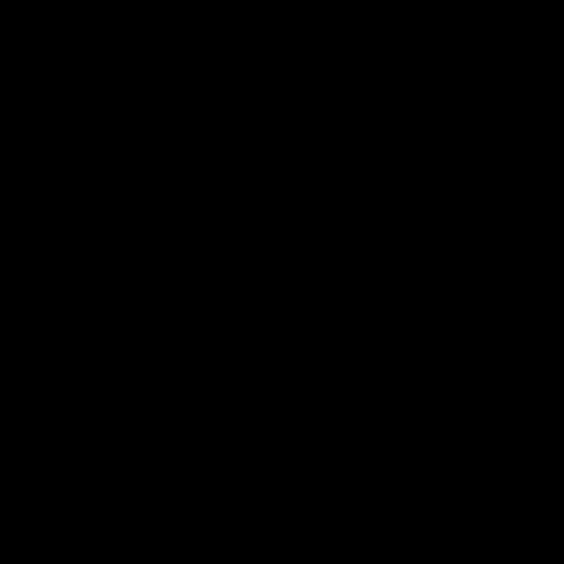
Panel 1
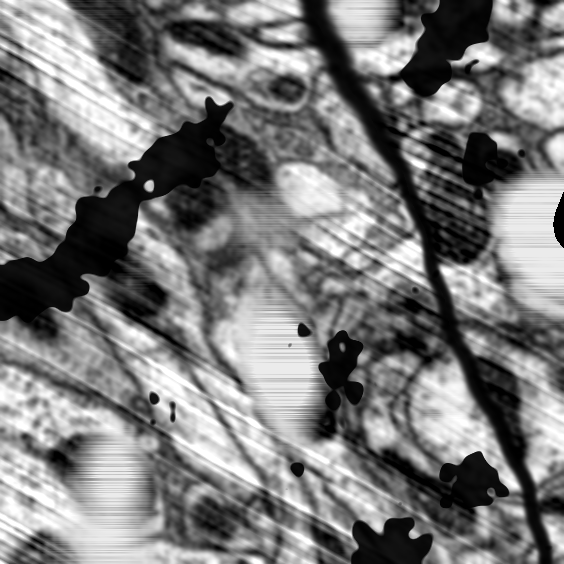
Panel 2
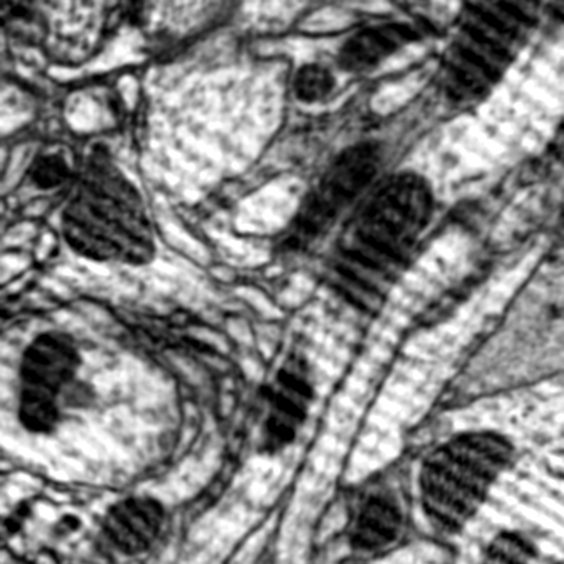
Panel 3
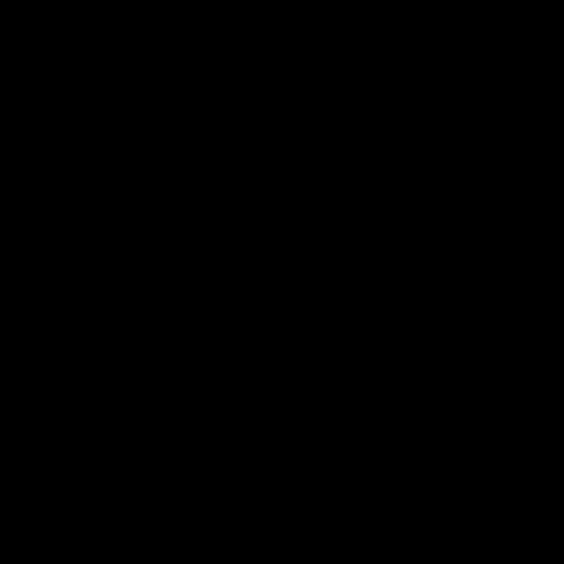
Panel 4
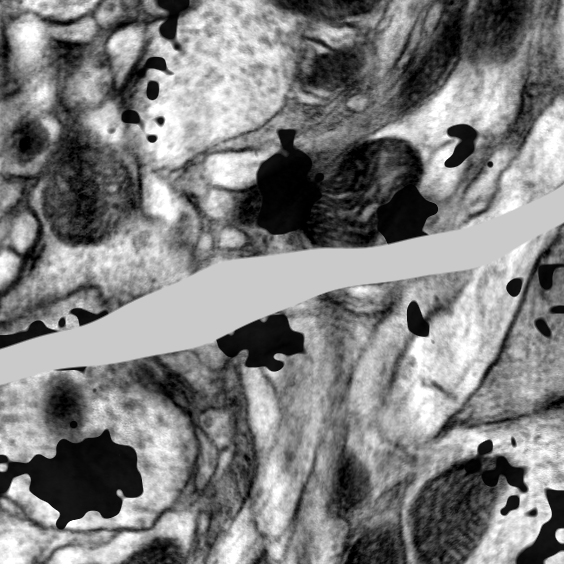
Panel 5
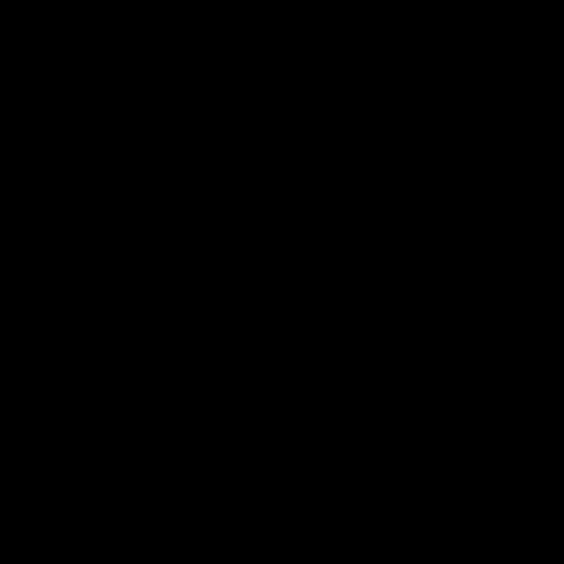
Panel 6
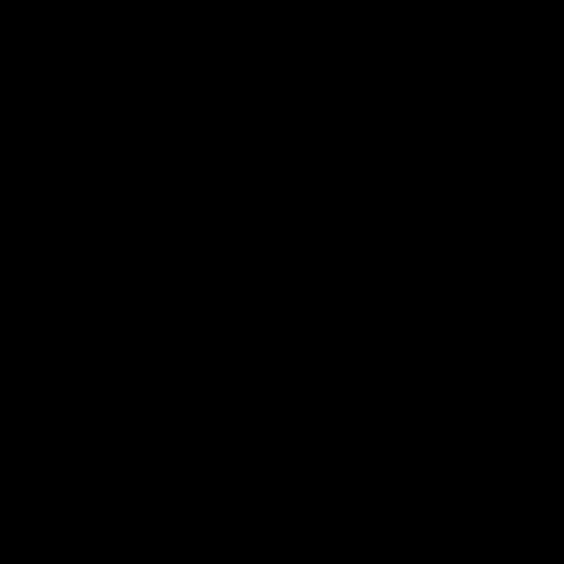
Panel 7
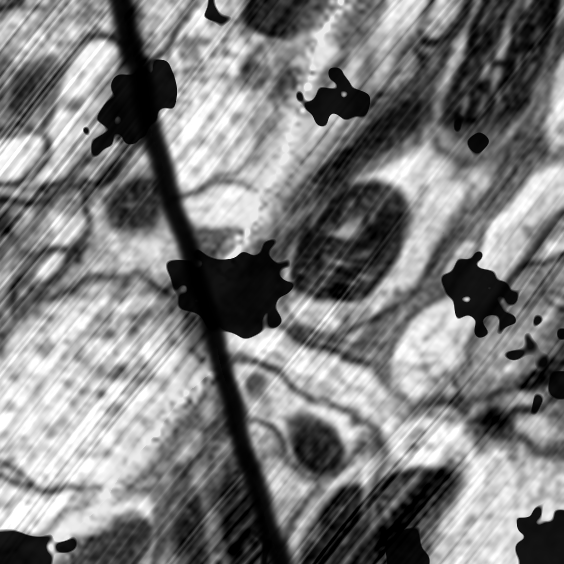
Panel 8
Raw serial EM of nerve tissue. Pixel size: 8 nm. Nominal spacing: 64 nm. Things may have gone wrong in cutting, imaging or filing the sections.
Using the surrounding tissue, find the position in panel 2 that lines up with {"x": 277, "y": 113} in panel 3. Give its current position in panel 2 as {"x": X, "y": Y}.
{"x": 314, "y": 112}

